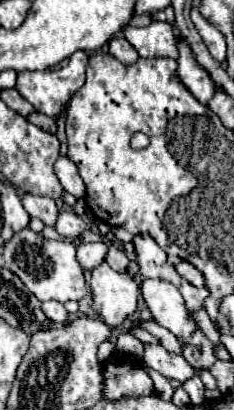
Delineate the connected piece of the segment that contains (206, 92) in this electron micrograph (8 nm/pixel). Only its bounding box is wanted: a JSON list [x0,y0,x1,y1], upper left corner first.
[177,38,217,104]

